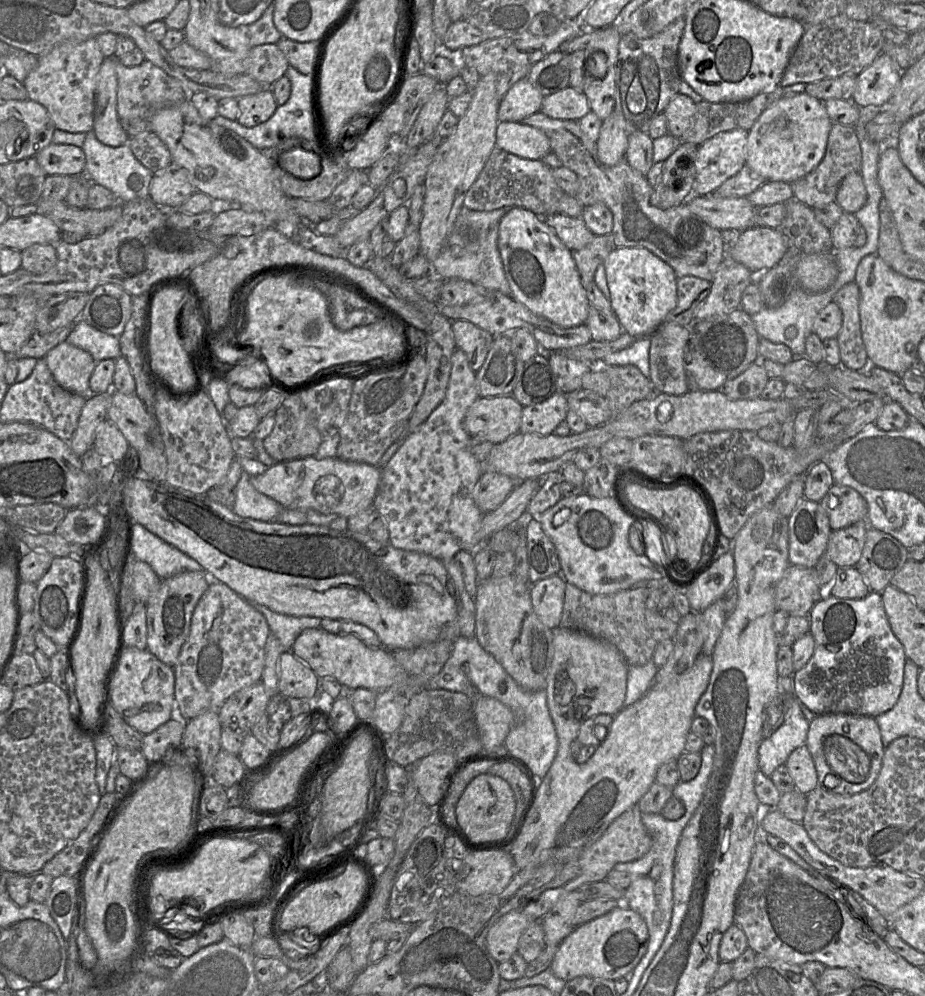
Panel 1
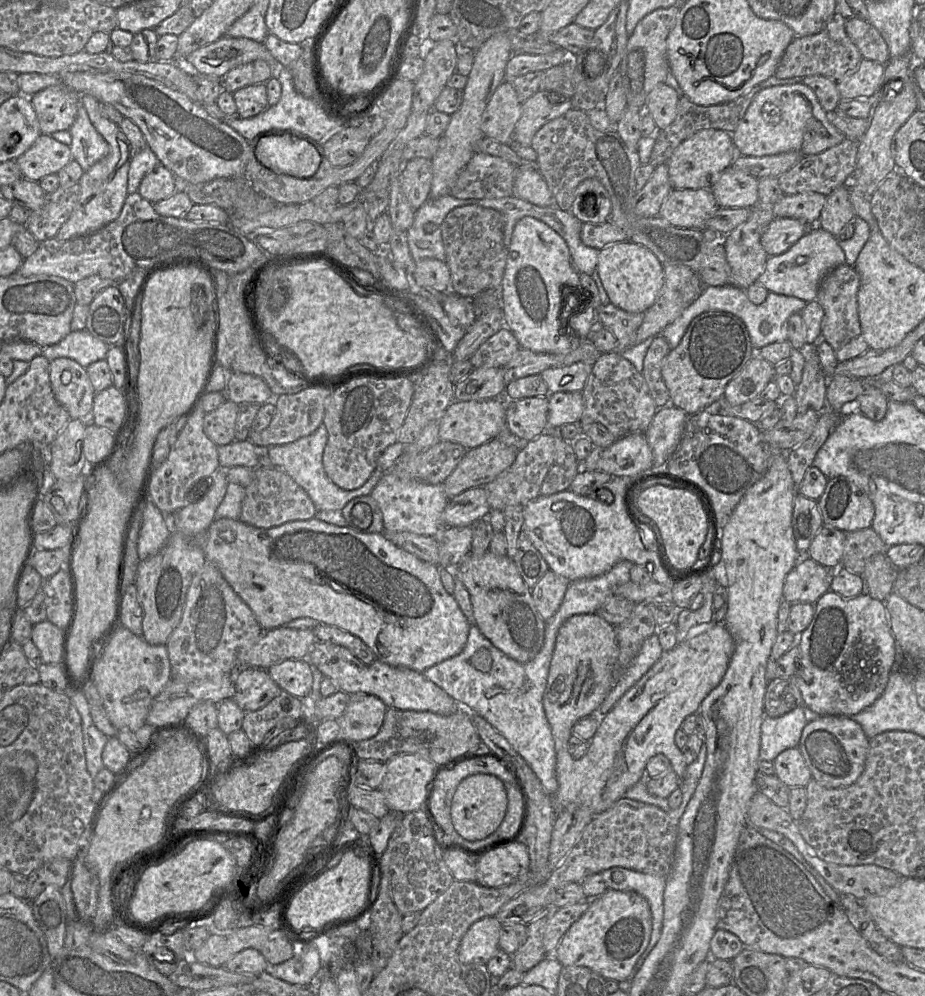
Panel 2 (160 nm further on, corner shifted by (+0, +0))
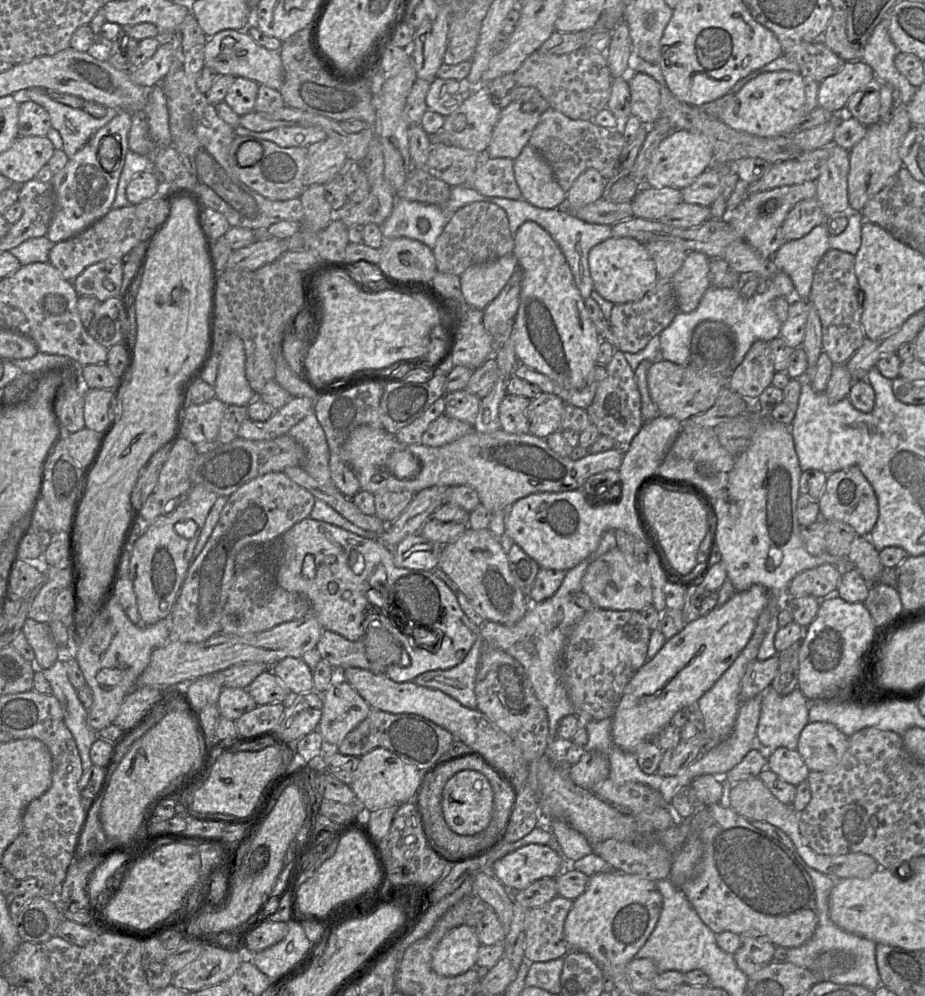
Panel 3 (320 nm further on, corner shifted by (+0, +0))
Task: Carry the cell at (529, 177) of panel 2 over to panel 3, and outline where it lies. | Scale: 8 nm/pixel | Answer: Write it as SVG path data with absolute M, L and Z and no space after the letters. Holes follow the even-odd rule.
M489 158L475 170L471 186L483 196L522 199L510 158Z

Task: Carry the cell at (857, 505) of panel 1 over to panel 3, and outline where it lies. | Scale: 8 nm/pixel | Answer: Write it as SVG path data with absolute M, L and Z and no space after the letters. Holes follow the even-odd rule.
M852 466L827 476L826 485L818 499L820 519L836 520L850 525L859 536L869 535L879 515L877 496L861 470Z

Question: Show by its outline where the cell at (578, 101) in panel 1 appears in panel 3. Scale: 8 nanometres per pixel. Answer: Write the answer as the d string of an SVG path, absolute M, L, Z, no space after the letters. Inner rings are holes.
M512 101L501 109L494 126L486 152L491 158L517 158L522 149L529 144L530 136L536 127L540 113L530 102Z

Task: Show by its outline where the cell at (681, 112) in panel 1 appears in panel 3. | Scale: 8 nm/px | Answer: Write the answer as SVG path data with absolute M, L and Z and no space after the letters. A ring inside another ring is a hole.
M630 72L625 78L631 94L631 115L651 125L661 116L660 83L641 72Z

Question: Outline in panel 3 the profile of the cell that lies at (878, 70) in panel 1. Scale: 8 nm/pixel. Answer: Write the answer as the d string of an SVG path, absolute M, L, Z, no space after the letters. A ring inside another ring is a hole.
M862 60L847 61L838 73L819 84L818 105L842 116L849 98L874 80L874 71L867 63Z

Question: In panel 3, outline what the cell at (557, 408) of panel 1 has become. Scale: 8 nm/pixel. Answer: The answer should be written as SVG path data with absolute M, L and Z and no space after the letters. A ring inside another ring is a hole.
M506 394L499 406L501 429L510 434L530 433L527 409L531 399Z

